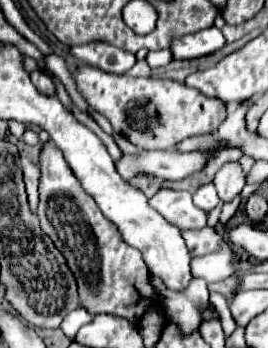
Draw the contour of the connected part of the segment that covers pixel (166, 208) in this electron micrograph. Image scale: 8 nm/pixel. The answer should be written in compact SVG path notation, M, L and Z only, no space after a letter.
M164 188L154 198L150 198L150 204L162 204L152 208L158 210L170 224L176 224L180 230L206 226L206 212L192 204L190 192L176 192Z

